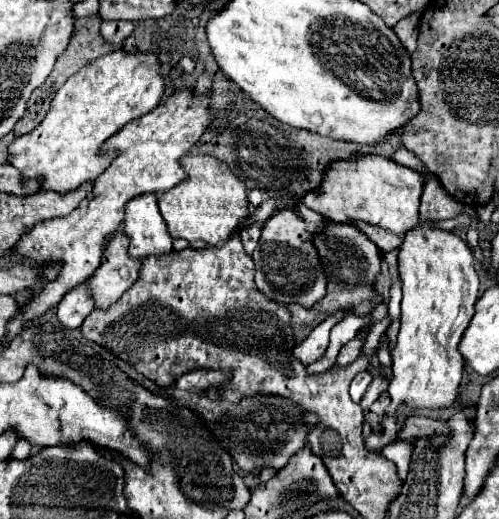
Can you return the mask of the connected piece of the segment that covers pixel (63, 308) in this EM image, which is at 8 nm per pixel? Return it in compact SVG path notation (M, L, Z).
M81 284L79 288L69 290L69 294L65 294L65 298L59 302L57 318L67 328L79 328L83 320L93 312L93 308L95 302L89 294L89 288Z

